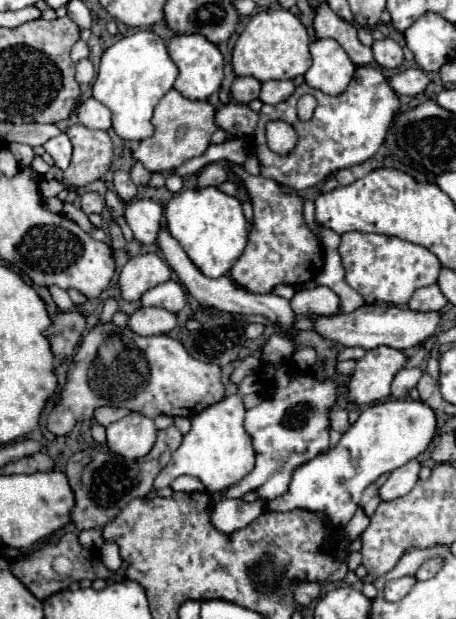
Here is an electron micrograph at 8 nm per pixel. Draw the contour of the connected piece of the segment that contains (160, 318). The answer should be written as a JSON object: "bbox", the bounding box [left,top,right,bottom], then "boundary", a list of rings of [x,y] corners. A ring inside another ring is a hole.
{"bbox":[127,308,177,336],"boundary":[[[139,308],[131,314],[127,326],[139,336],[167,334],[177,326],[177,314],[167,312],[165,308]]]}

